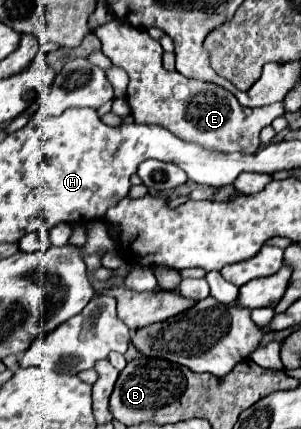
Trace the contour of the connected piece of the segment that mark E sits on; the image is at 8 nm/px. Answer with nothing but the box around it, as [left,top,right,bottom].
[95,20,285,154]

